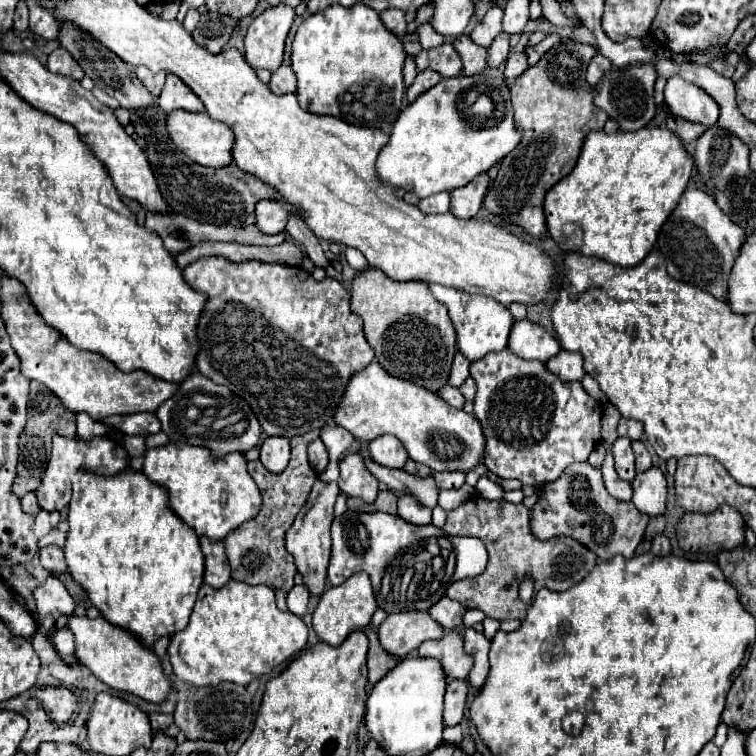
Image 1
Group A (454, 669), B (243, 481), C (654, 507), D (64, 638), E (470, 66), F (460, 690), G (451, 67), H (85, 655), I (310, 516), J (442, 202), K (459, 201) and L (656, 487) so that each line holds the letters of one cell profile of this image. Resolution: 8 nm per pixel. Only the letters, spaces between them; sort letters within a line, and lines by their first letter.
A
B
C L
D
E
F
G
H
I
J
K

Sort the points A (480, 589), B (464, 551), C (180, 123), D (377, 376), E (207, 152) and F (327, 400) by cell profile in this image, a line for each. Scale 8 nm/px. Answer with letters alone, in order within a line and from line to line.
A
B
C E
D
F

